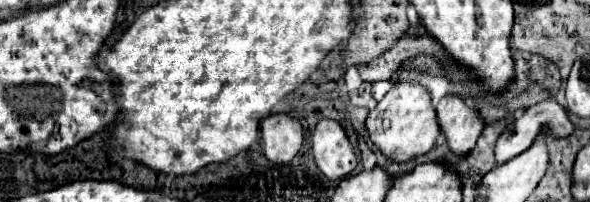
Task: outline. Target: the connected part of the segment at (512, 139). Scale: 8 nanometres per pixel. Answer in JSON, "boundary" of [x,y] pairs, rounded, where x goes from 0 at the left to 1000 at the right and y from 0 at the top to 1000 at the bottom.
{"boundary":[[[919,500],[902,530],[895,530],[881,579],[875,579],[864,619],[858,619],[854,658],[844,678],[837,767],[841,807],[858,807],[868,777],[881,767],[902,698],[908,688],[908,658],[919,629],[932,639],[932,668],[939,678],[959,678],[973,649],[973,619],[963,589],[963,559],[953,520],[942,500]]]}

